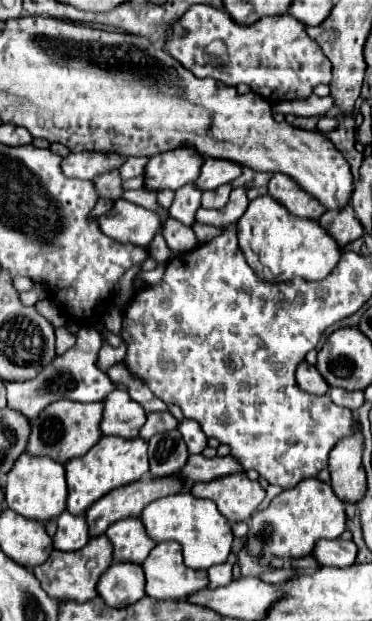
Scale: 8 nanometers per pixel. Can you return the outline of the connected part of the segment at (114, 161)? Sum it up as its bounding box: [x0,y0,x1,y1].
[62,150,126,180]

